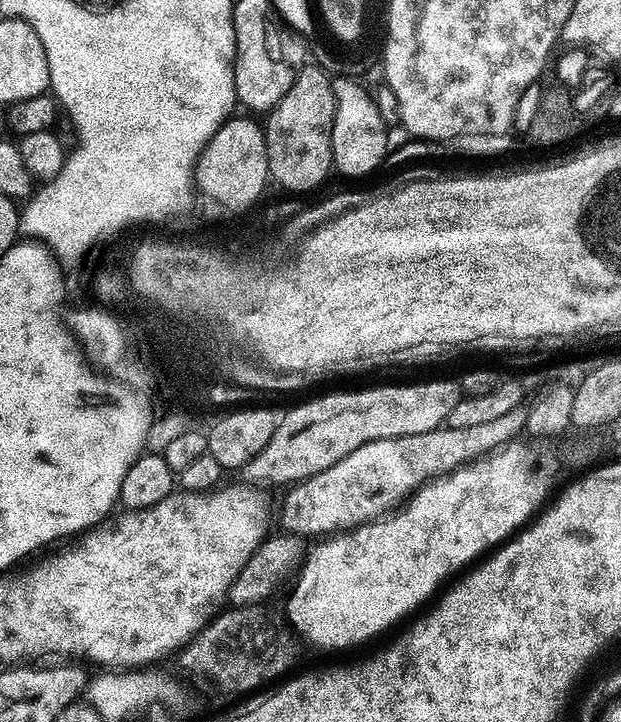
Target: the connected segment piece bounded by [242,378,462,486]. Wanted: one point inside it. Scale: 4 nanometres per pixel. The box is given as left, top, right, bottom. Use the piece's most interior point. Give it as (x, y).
(310, 438)

